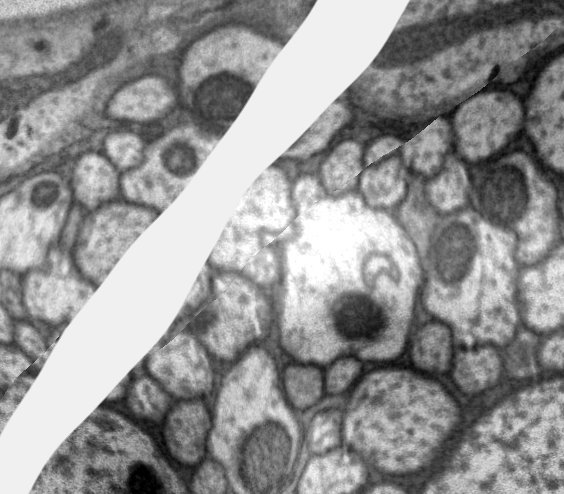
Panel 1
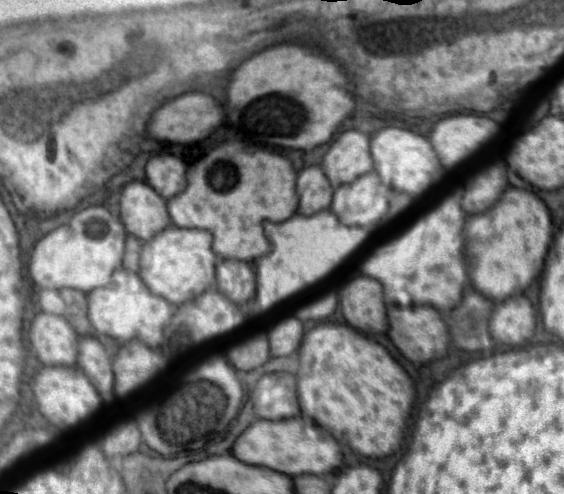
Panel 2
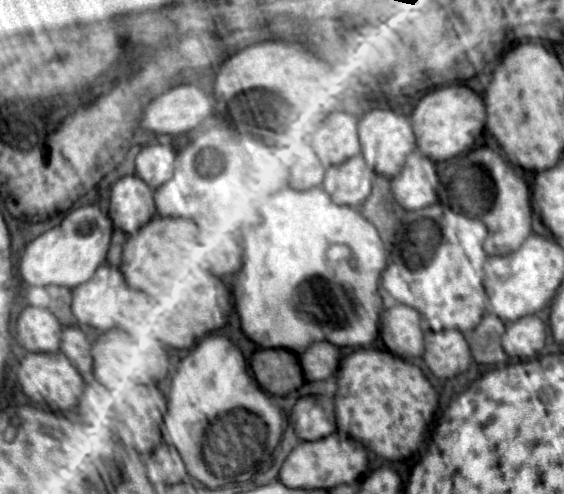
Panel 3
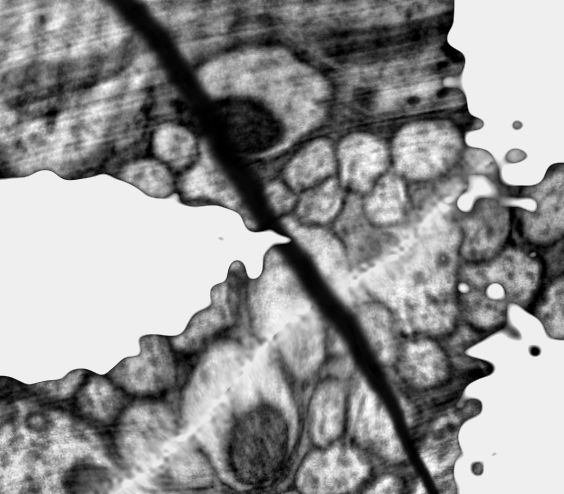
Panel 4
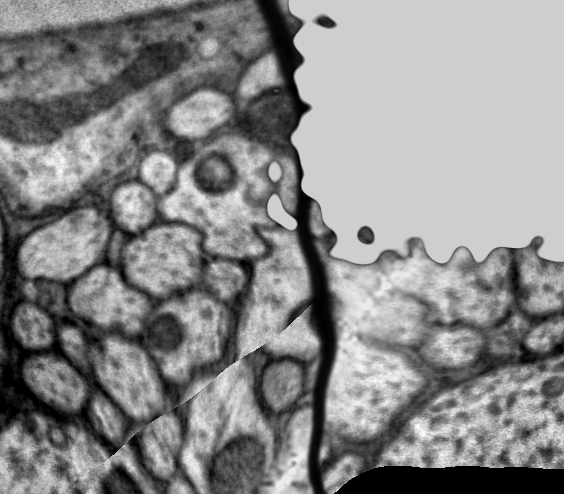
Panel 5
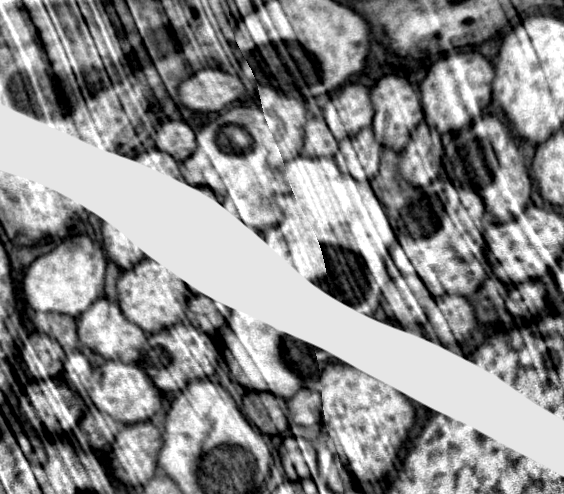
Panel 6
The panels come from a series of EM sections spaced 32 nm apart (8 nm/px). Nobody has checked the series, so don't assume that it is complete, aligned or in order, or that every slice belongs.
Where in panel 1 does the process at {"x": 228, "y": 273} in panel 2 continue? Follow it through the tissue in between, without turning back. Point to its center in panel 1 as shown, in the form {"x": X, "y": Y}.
{"x": 258, "y": 262}

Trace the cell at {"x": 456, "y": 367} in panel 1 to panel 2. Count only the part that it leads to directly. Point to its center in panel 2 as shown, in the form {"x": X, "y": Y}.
{"x": 420, "y": 335}

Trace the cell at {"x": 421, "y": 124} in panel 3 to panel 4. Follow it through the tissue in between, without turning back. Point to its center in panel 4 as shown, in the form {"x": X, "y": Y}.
{"x": 425, "y": 147}

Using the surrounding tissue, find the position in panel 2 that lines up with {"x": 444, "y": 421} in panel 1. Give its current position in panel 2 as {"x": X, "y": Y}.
{"x": 400, "y": 396}

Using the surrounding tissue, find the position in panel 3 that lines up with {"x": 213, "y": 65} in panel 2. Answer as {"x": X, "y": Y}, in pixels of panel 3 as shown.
{"x": 197, "y": 59}

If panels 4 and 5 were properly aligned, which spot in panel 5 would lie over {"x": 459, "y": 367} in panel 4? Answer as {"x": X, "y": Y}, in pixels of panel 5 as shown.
{"x": 493, "y": 353}

